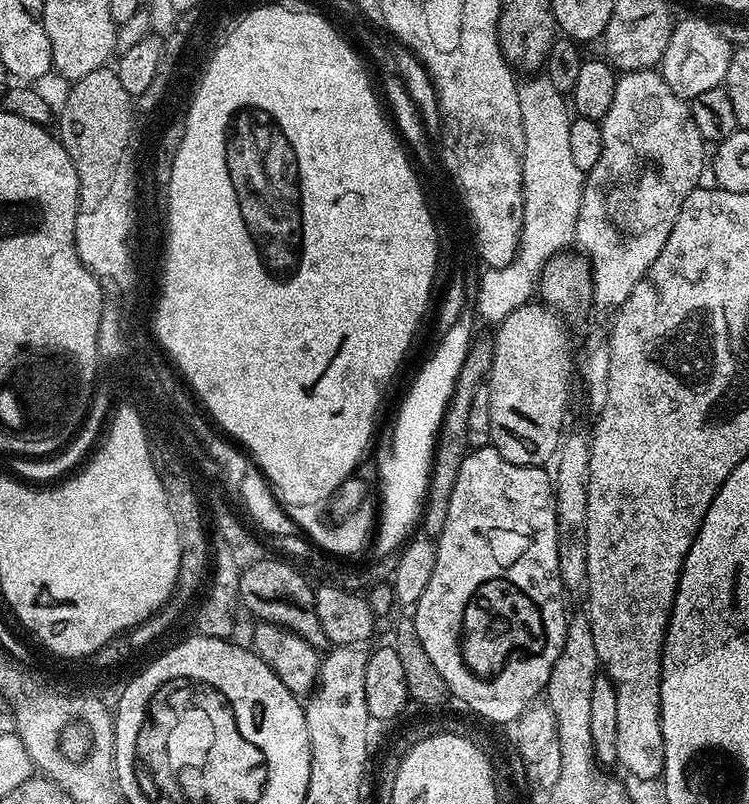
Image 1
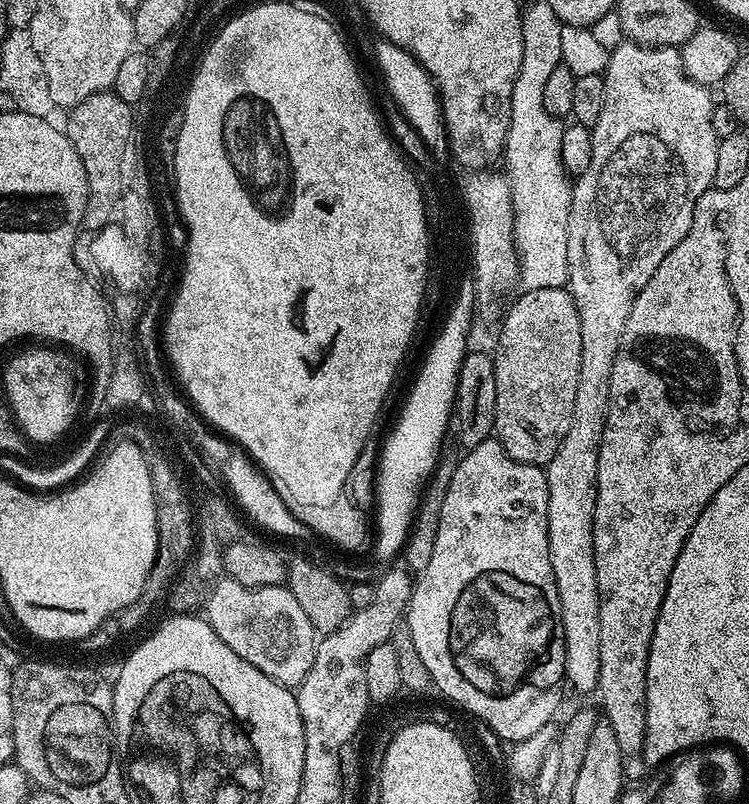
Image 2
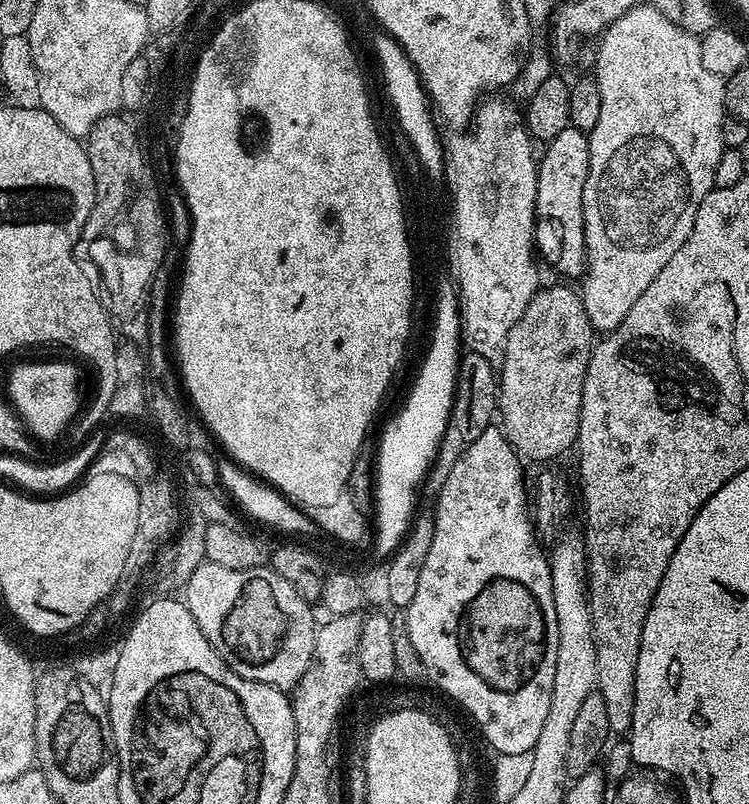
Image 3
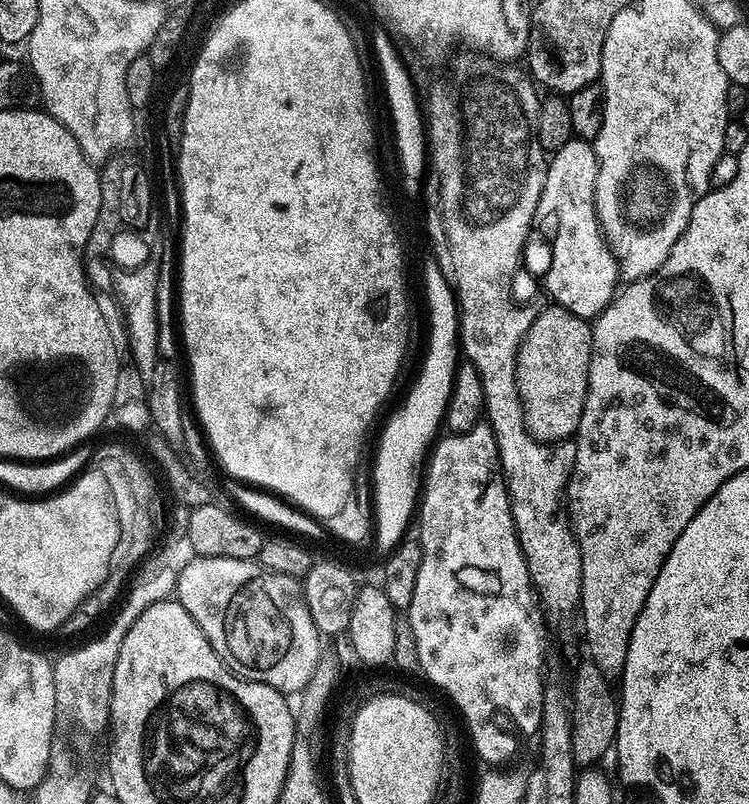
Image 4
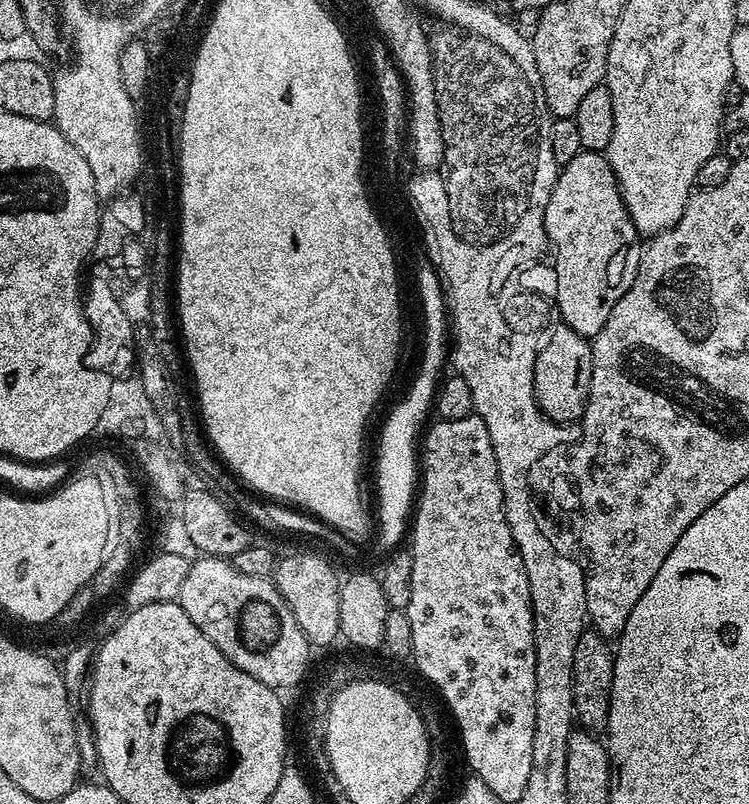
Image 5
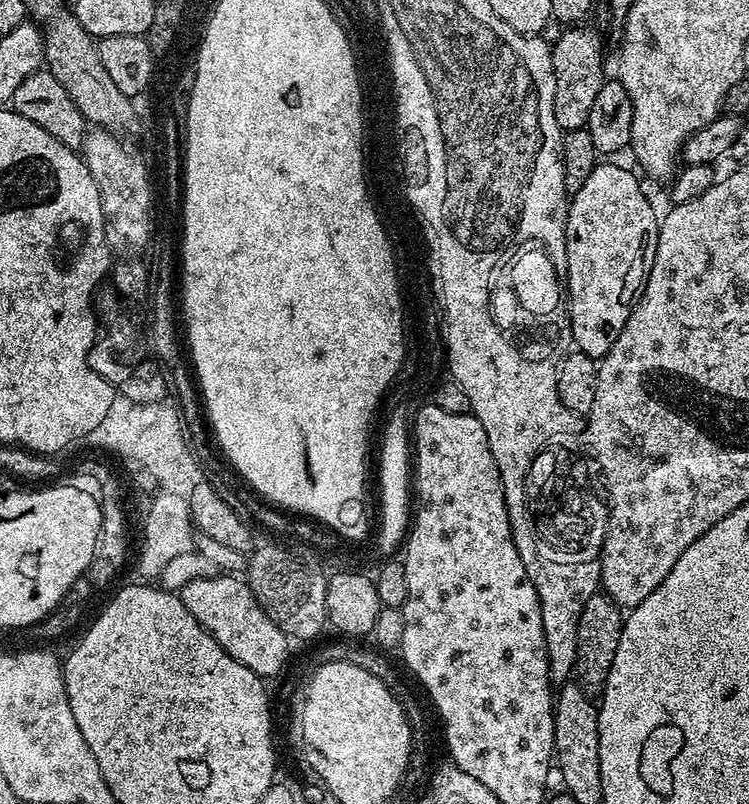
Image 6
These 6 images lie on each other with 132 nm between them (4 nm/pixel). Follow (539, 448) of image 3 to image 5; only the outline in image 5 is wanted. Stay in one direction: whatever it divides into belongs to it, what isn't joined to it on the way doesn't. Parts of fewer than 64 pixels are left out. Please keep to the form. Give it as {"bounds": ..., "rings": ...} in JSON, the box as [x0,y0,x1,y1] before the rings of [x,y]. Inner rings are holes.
{"bounds":[534,326,592,424],"rings":[[[559,326],[540,344],[534,366],[534,394],[540,412],[556,424],[579,421],[586,410],[592,377],[592,345],[589,337]]]}

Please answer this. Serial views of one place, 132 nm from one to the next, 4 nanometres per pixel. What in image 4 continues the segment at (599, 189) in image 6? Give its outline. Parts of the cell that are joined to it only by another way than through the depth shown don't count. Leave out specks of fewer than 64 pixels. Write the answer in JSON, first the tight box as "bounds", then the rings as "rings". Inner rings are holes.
{"bounds":[536,138,618,318],"rings":[[[573,138],[548,160],[542,194],[538,198],[536,220],[552,220],[552,257],[542,288],[559,307],[585,318],[595,318],[618,291],[618,265],[604,241],[596,217],[595,147],[587,140]]]}

